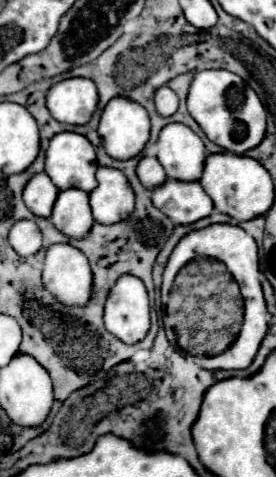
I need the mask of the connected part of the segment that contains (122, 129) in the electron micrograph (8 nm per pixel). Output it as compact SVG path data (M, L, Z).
M114 98L102 110L98 134L114 160L136 158L150 138L148 112L128 98Z

